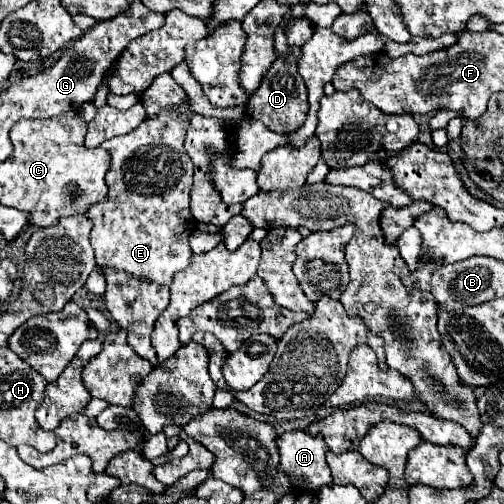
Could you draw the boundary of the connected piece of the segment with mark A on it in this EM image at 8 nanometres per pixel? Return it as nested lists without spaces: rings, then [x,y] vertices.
[[[305,430],[285,432],[277,438],[281,462],[279,472],[289,474],[293,486],[301,490],[319,490],[331,484],[331,470],[325,462],[329,448],[321,436],[311,436]]]

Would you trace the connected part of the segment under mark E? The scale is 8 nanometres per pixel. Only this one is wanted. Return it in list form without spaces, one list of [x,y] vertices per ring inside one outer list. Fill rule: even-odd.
[[[183,100],[179,106],[161,110],[155,118],[147,118],[129,134],[105,140],[101,146],[111,154],[111,168],[107,172],[109,194],[105,202],[93,204],[87,210],[87,218],[93,222],[91,246],[95,250],[95,260],[101,270],[125,270],[133,278],[149,280],[159,286],[171,286],[173,276],[185,270],[193,258],[189,248],[189,236],[197,228],[189,210],[189,190],[193,184],[193,162],[183,148],[183,140],[189,128],[189,120],[195,112],[191,110],[191,100]]]

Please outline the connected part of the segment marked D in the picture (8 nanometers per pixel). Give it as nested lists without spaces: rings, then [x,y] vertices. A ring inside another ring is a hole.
[[[279,58],[275,60],[269,70],[265,72],[265,78],[261,80],[259,88],[251,94],[253,98],[247,104],[247,114],[255,120],[261,120],[269,130],[287,134],[293,132],[305,122],[307,116],[307,88],[305,82],[297,70],[297,60],[293,58]]]

